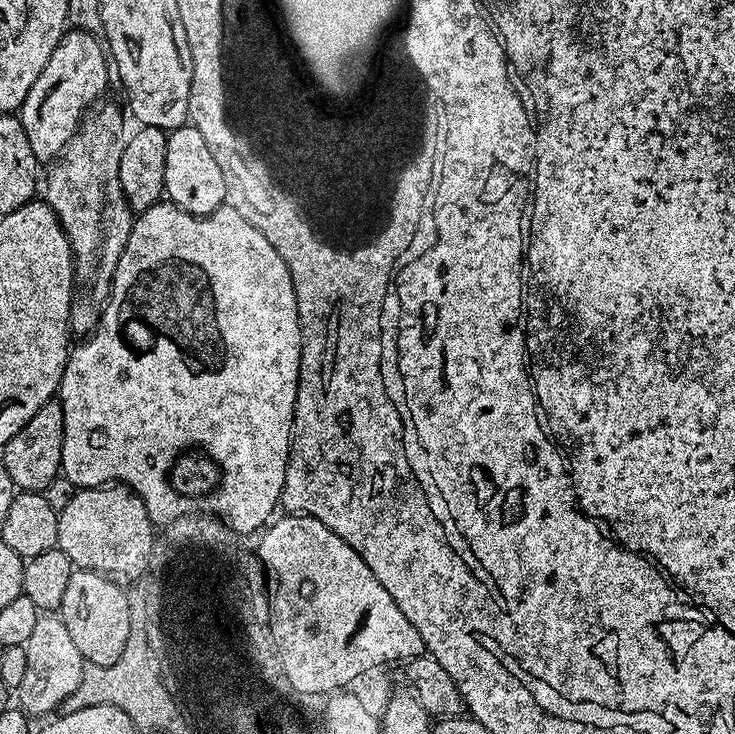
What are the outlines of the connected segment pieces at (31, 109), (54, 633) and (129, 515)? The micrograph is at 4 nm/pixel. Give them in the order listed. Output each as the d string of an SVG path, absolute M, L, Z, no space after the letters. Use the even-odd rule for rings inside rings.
M70 28L55 47L42 74L31 84L30 92L18 110L18 119L30 142L37 163L51 163L59 157L76 133L84 108L109 87L106 50L101 39L86 30Z
M56 614L37 615L34 630L30 633L26 650L26 678L22 678L22 686L18 689L20 696L19 707L29 717L47 717L61 707L64 699L74 694L82 680L85 661L82 654L78 654L78 646L70 639L66 626ZM47 712L52 712L48 713Z
M119 482L76 491L70 503L58 513L57 545L80 570L101 574L121 572L126 578L133 578L146 567L153 537L154 525L142 498Z

